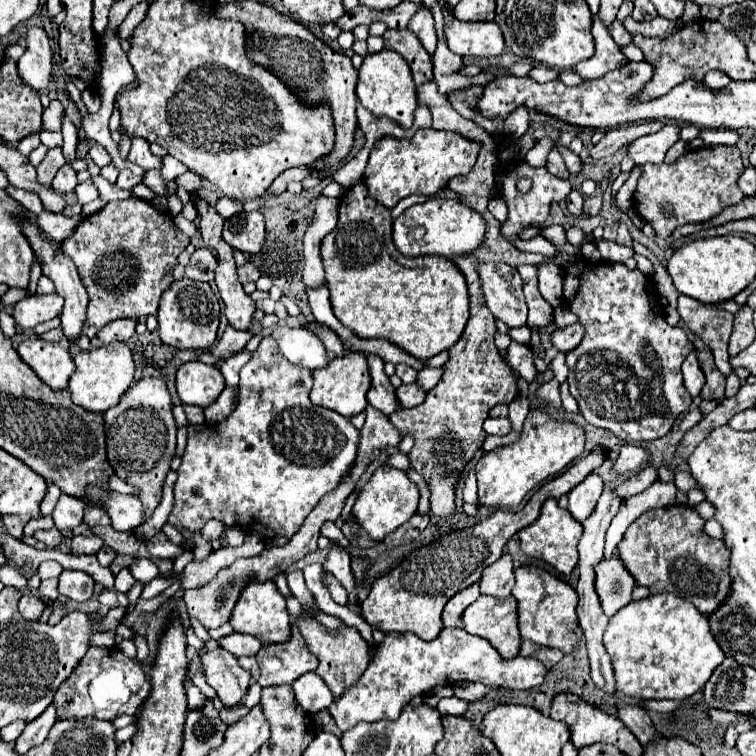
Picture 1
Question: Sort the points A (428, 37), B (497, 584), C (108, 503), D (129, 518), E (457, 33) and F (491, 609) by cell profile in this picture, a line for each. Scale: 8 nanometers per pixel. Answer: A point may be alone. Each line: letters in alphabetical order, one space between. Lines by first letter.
A
B
C D
E
F

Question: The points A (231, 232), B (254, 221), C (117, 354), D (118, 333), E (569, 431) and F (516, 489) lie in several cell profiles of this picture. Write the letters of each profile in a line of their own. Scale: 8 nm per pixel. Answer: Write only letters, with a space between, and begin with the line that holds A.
A B
C
D
E F

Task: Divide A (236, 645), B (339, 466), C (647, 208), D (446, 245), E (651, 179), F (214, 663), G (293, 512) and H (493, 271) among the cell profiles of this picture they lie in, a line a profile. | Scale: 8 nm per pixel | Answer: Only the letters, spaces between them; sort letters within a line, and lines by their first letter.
A
B G
C E
D
F
H

